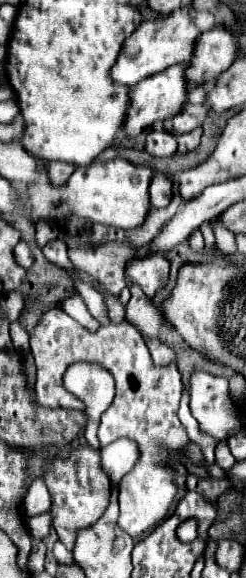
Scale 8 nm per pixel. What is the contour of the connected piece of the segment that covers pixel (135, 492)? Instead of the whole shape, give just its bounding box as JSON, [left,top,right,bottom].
[31,309,189,541]

